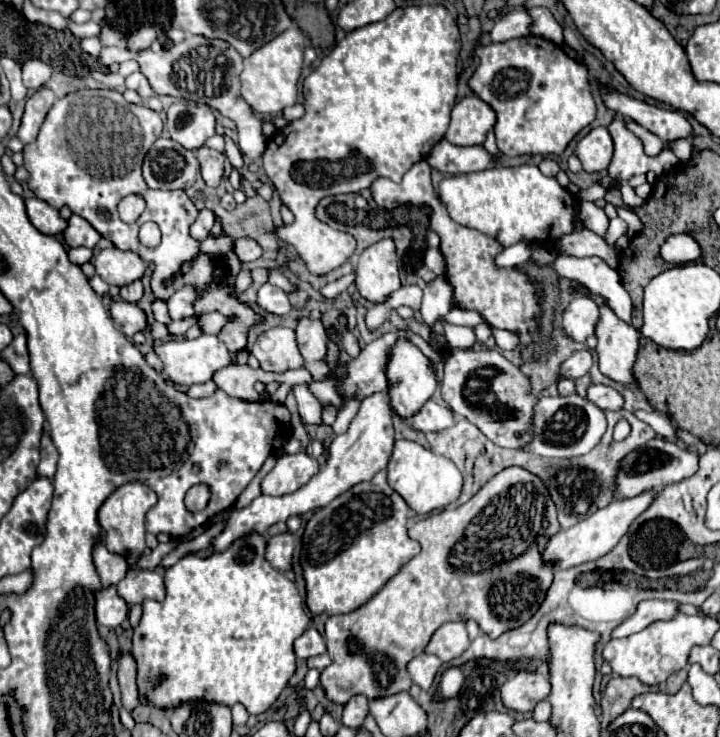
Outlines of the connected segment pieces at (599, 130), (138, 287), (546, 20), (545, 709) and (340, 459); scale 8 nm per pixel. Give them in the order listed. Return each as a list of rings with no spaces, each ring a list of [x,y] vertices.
[[[595,127],[591,129],[575,149],[577,157],[583,163],[583,169],[589,173],[605,171],[613,157],[613,139],[607,131],[607,127]]]
[[[133,281],[131,285],[123,285],[121,287],[121,297],[129,303],[137,303],[143,297],[143,283],[141,281]]]
[[[533,7],[533,9],[529,9],[529,17],[531,17],[531,33],[533,35],[545,37],[545,39],[553,41],[555,45],[563,43],[563,31],[549,9]]]
[[[543,699],[543,701],[539,701],[539,705],[533,711],[533,719],[535,721],[549,721],[549,717],[551,717],[551,703],[547,699]]]
[[[375,393],[373,397],[367,397],[355,419],[351,421],[347,433],[337,435],[333,439],[333,443],[329,445],[329,455],[325,465],[321,467],[321,471],[301,489],[297,489],[295,493],[289,495],[281,495],[281,497],[271,497],[271,495],[261,495],[257,497],[249,507],[243,509],[233,509],[229,519],[227,519],[227,527],[225,531],[213,539],[211,547],[197,551],[201,557],[211,555],[213,551],[225,551],[235,539],[249,535],[249,533],[265,533],[273,523],[279,521],[287,521],[289,517],[301,517],[309,511],[317,511],[321,507],[327,507],[335,497],[339,497],[341,493],[345,493],[347,489],[351,489],[357,483],[363,481],[371,481],[371,477],[375,477],[375,473],[379,473],[381,469],[387,467],[389,459],[391,459],[391,451],[393,451],[393,419],[391,419],[391,405],[389,405],[389,395],[387,393]]]

